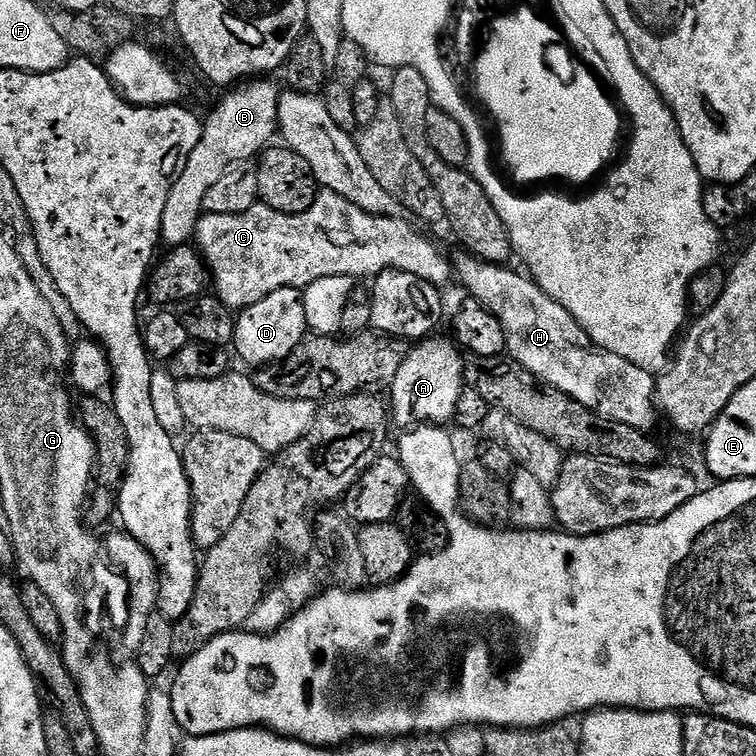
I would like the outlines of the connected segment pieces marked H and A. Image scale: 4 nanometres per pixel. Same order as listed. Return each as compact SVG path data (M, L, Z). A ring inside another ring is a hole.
M472 254L465 257L458 264L458 280L460 276L471 299L502 322L506 352L515 363L530 370L543 384L554 386L562 390L562 394L582 402L586 410L610 418L610 422L652 430L658 417L657 377L653 373L634 366L634 362L626 362L626 358L618 358L618 354L610 354L610 350L597 348L570 310L543 292L531 275L515 272L512 266L483 263Z
M425 338L409 351L402 362L402 370L398 370L398 378L394 378L390 389L390 412L404 426L435 424L444 426L453 419L455 407L458 406L459 394L465 391L464 379L465 357L461 349L451 339L436 340Z

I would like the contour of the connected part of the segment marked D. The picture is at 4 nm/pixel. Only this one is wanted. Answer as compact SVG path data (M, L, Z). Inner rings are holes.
M283 287L274 294L243 309L236 319L234 349L251 366L276 364L284 360L309 335L304 293L294 287Z

